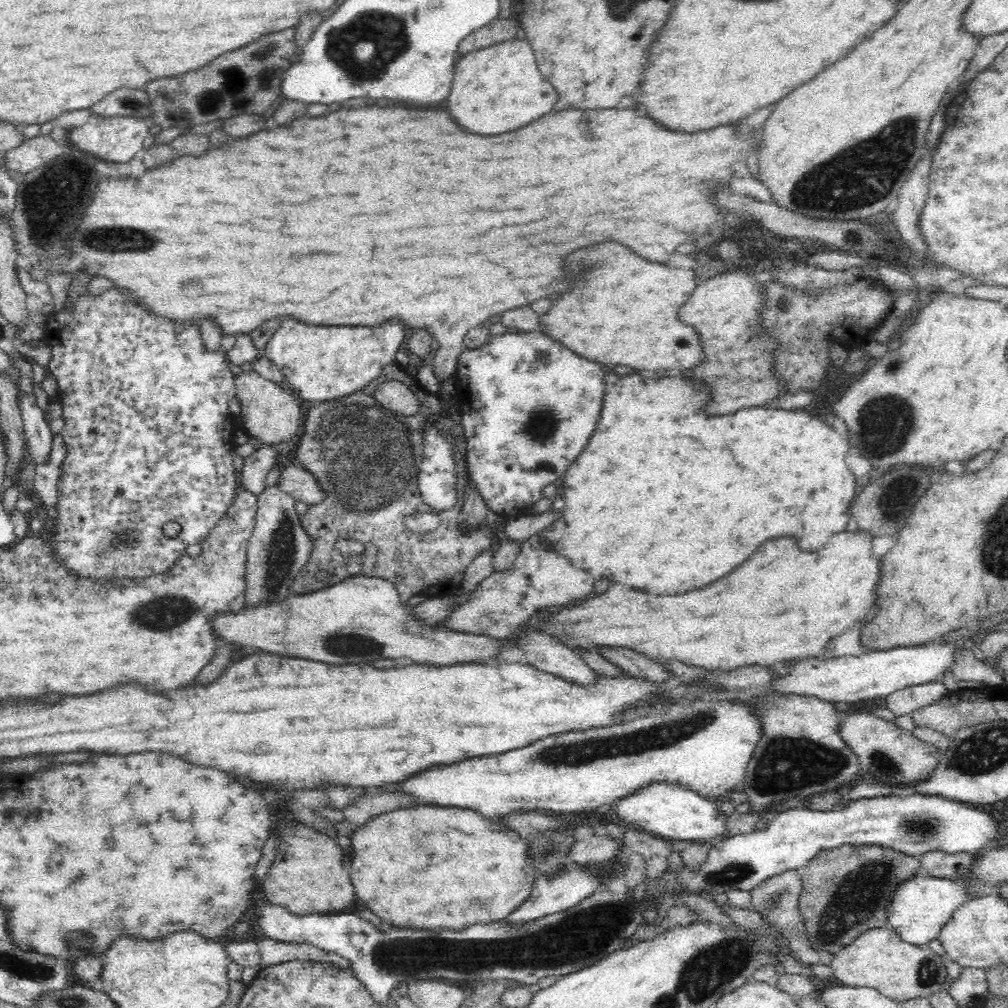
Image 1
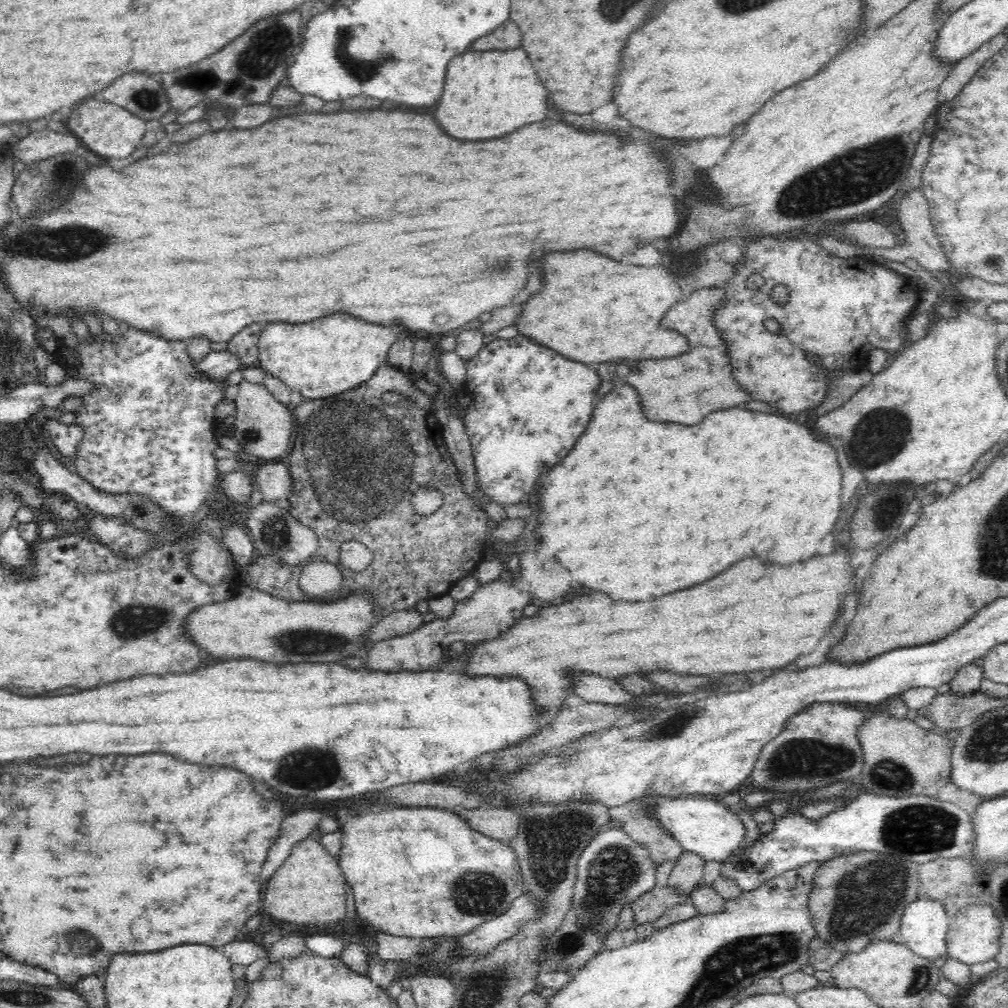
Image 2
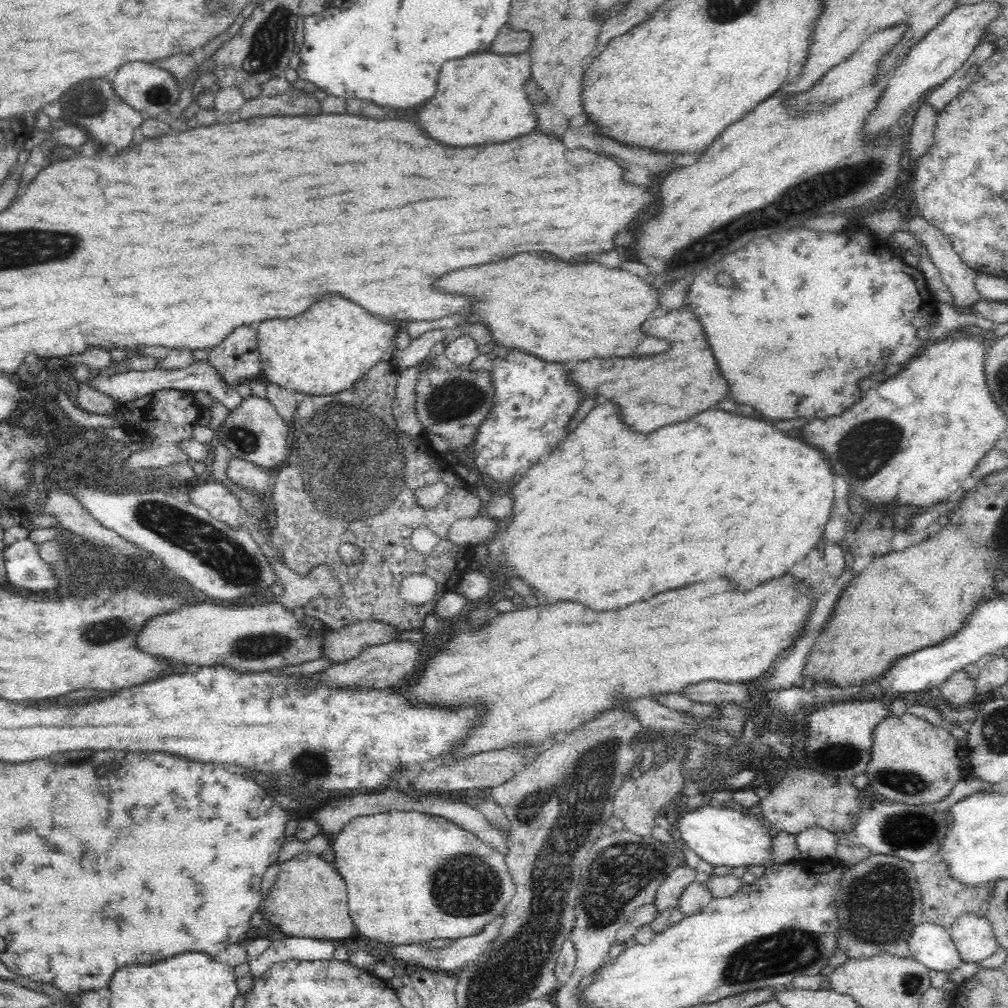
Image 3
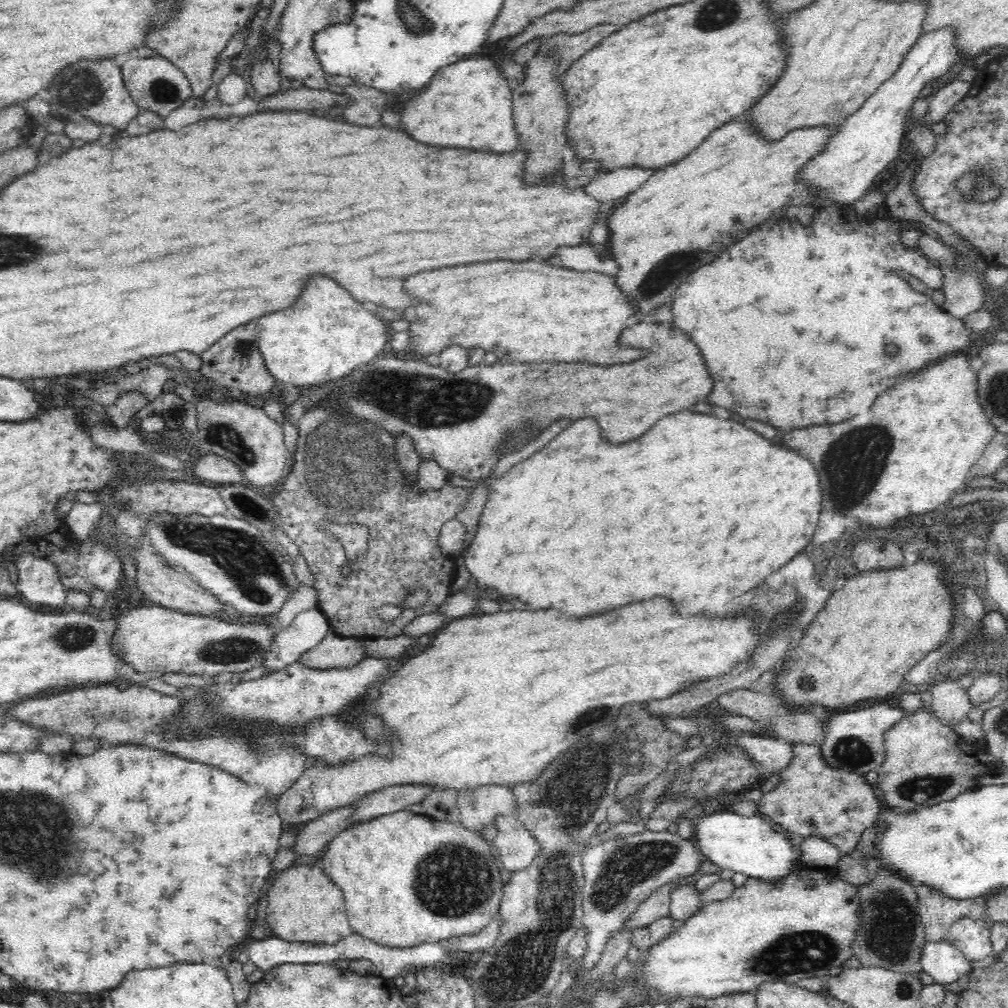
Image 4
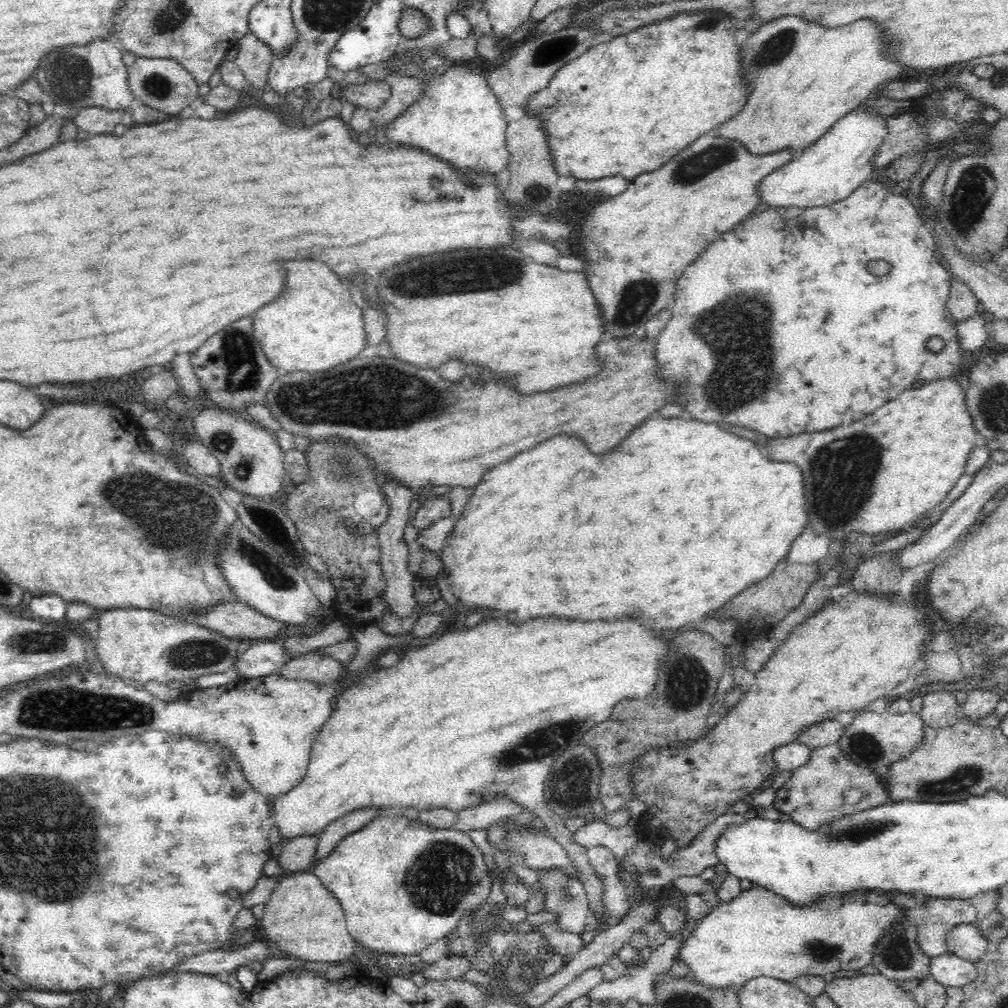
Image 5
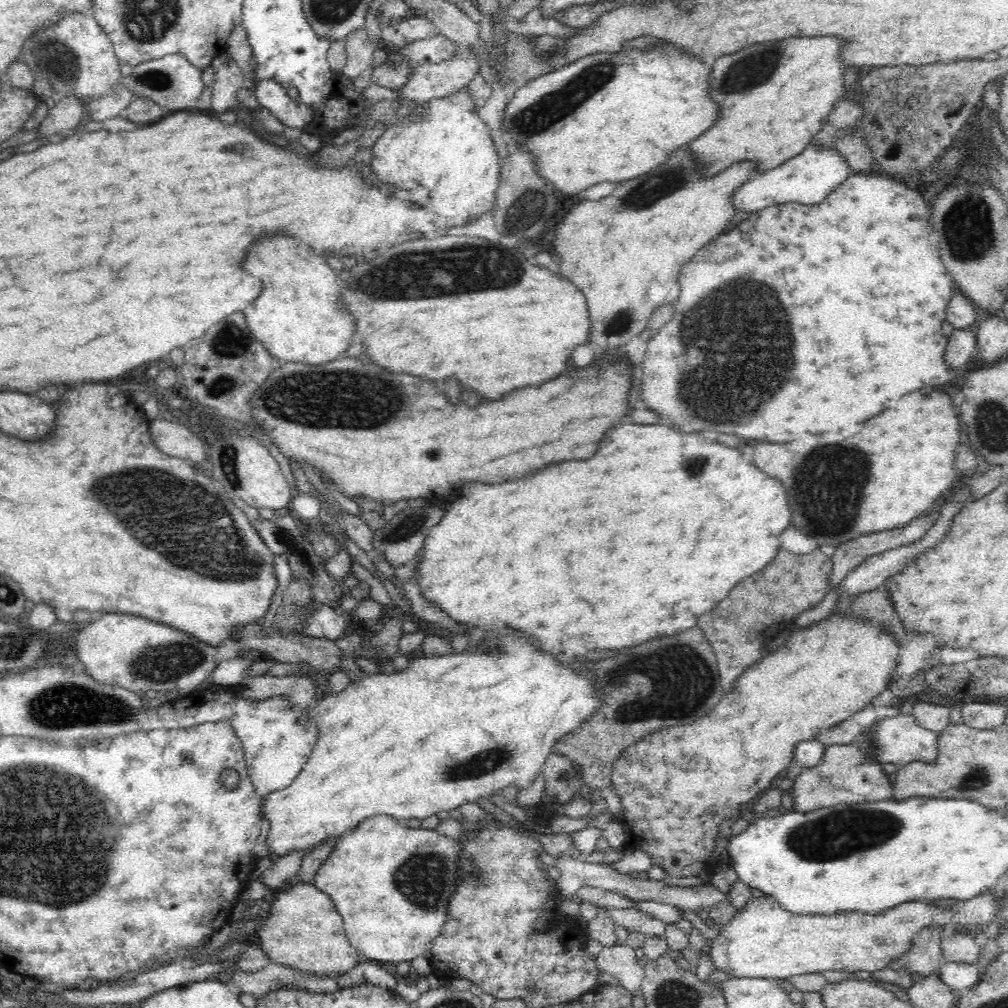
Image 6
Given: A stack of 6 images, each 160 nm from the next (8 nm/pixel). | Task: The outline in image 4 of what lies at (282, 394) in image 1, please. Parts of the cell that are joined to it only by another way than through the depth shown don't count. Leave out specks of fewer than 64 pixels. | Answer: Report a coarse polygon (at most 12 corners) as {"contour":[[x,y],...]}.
{"contour":[[204,398],[201,454],[230,459],[270,491],[289,468],[283,427],[262,407]]}

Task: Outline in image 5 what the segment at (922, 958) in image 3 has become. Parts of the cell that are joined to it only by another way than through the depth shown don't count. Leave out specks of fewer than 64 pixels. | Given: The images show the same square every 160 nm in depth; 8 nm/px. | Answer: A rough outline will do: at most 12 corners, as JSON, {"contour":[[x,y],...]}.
{"contour":[[950,952],[932,957],[930,976],[963,987],[977,977],[975,963]]}

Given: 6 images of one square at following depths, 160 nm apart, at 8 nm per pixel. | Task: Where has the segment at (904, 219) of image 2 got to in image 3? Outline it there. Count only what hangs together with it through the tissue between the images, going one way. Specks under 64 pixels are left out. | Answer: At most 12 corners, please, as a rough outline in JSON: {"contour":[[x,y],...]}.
{"contour":[[921,213],[906,221],[953,295],[970,311],[983,300],[970,268]]}

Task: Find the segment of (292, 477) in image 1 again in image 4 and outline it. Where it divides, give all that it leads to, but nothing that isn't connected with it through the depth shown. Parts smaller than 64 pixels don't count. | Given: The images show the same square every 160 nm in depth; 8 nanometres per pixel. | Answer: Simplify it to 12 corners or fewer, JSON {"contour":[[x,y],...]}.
{"contour":[[201,454],[190,472],[206,483],[244,483],[244,471],[228,458]]}

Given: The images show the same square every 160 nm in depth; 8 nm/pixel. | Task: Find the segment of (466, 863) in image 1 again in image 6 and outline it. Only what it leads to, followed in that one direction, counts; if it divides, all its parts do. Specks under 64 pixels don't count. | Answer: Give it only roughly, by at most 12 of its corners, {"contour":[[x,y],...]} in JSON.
{"contour":[[387,815],[316,873],[370,961],[427,956],[460,842]]}

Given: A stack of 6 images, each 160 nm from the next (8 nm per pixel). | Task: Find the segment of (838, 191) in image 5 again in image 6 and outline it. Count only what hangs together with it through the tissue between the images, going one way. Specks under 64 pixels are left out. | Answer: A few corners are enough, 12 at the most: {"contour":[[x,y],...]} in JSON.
{"contour":[[810,143],[732,196],[750,214],[816,205],[855,172],[836,149]]}

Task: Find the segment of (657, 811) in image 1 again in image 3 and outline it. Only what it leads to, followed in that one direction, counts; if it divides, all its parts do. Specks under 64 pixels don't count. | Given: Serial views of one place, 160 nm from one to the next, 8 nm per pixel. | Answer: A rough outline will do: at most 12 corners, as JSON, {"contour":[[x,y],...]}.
{"contour":[[704,806],[677,820],[704,862],[773,864],[772,836],[752,815]]}

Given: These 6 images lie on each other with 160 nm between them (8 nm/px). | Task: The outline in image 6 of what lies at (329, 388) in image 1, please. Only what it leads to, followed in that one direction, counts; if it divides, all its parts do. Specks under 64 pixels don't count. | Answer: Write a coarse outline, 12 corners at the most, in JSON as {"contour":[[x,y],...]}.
{"contour":[[290,236],[254,246],[246,308],[279,361],[320,366],[352,344],[326,256]]}

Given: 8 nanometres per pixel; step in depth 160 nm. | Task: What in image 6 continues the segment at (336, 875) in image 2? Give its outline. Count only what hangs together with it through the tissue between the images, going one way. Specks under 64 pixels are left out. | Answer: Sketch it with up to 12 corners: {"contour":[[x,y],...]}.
{"contour":[[299,881],[260,930],[271,963],[332,976],[358,962],[328,894]]}

